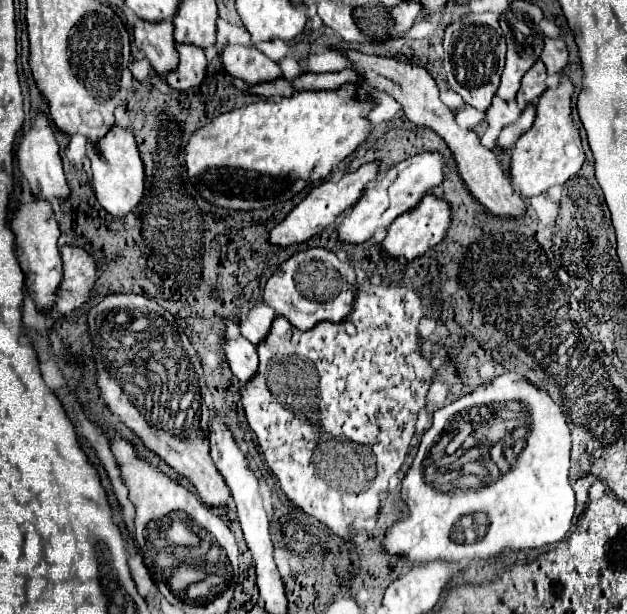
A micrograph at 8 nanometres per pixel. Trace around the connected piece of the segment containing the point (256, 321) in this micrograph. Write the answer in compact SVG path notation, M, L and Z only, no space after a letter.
M266 304L254 306L246 320L240 322L240 332L244 338L248 338L254 346L258 346L258 342L262 342L262 338L266 338L266 334L270 334L270 326L276 318L276 312L272 308L268 308Z

